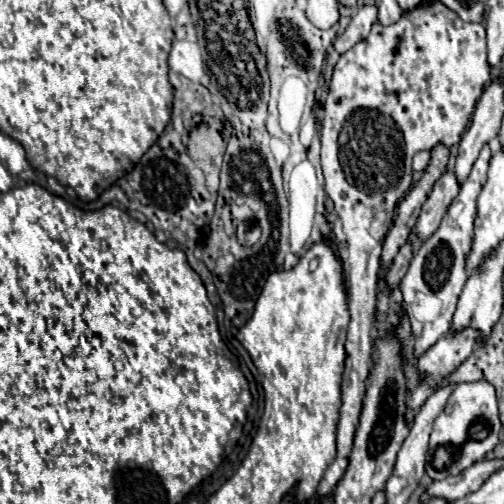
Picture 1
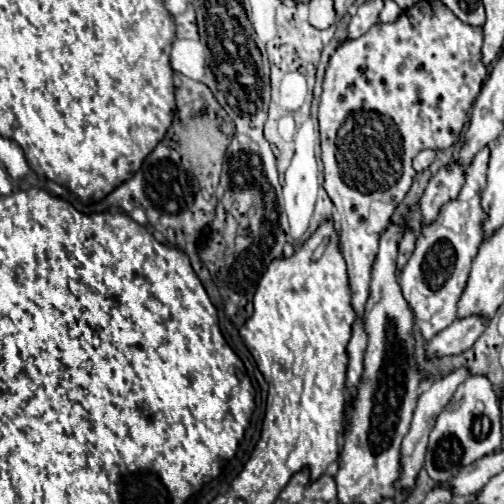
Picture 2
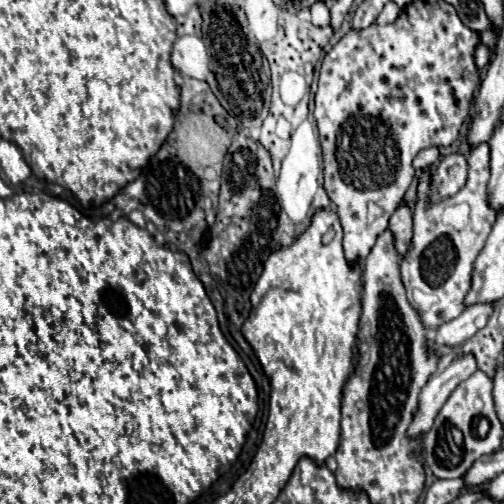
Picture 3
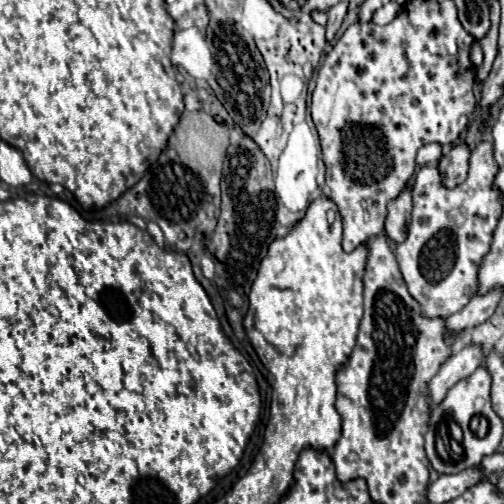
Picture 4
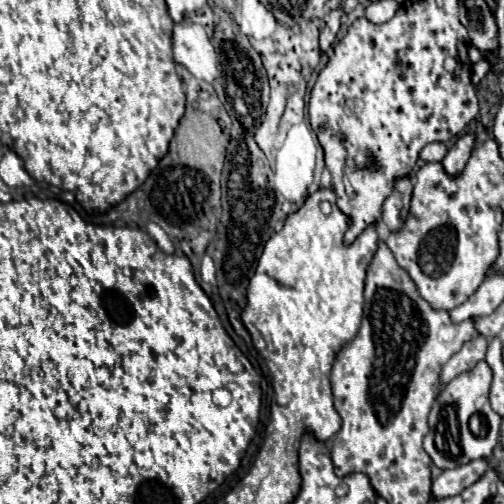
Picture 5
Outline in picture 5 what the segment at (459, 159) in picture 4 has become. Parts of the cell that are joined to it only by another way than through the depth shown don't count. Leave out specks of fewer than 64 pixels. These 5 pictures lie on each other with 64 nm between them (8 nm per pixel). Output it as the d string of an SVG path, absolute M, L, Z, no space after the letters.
M466 134L466 136L458 138L458 142L448 150L448 154L442 160L442 166L444 166L446 174L460 176L464 172L468 156L472 152L472 146L474 146L474 134Z

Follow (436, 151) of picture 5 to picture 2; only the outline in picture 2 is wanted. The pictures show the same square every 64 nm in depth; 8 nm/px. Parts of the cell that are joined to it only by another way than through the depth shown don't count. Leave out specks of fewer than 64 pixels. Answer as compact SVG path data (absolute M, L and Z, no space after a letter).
M422 150L416 158L414 158L414 170L420 172L420 170L426 170L436 158L436 152L434 150Z

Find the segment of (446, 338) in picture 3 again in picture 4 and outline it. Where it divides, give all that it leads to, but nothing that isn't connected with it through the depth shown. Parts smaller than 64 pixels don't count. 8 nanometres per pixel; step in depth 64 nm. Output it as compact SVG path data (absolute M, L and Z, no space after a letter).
M494 290L486 296L472 296L472 300L460 312L446 318L446 334L462 334L464 330L484 324L484 320L494 314L500 298L502 290Z

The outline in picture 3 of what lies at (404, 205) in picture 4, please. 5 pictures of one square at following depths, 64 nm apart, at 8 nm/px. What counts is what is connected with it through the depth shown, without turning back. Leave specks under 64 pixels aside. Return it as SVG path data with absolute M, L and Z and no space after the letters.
M398 206L398 210L390 216L390 230L394 232L398 256L404 258L404 252L412 242L412 212L408 206Z

